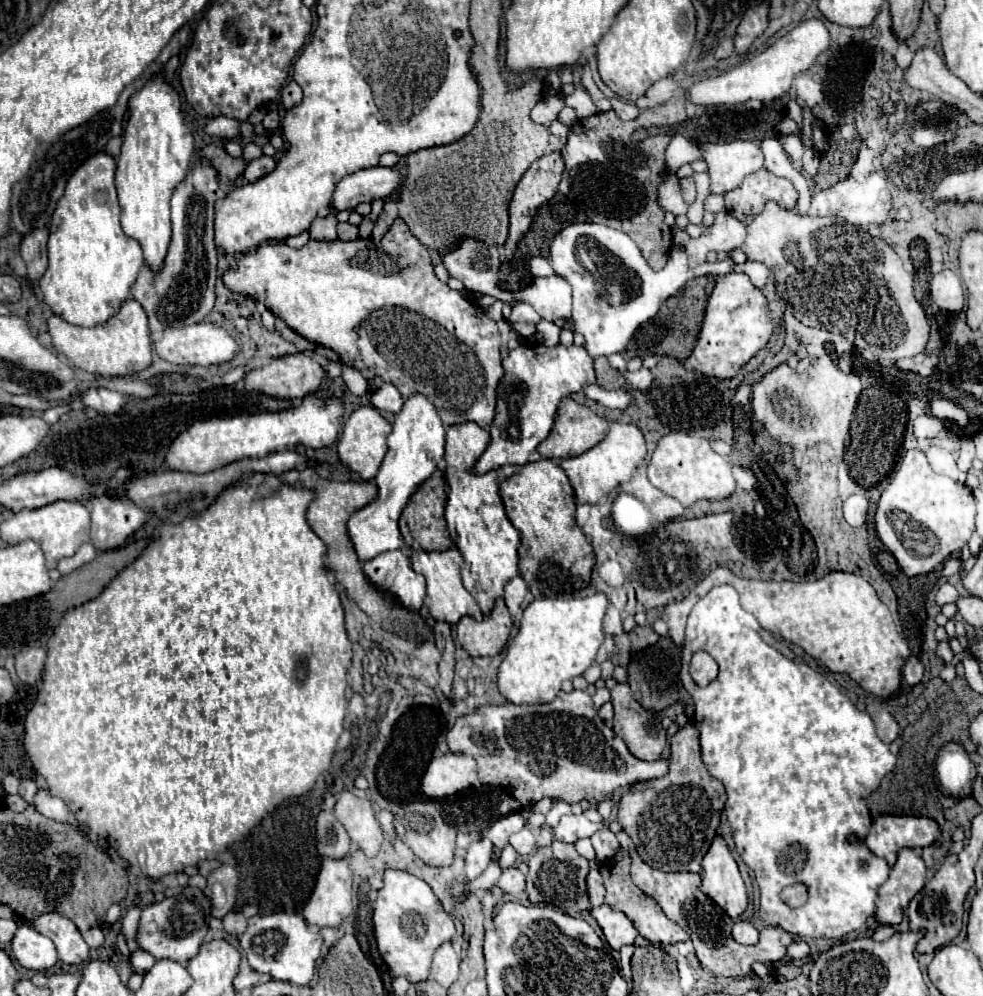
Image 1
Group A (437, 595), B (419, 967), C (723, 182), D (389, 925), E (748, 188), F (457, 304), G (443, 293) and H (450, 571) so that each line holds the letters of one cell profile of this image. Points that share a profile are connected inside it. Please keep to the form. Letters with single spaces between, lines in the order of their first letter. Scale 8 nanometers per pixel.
A H
B D
C
E
F G

